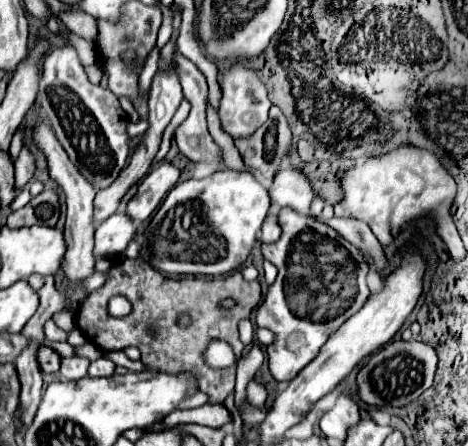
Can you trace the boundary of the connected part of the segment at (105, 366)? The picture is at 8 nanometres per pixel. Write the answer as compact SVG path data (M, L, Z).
M99 357L89 367L89 377L109 377L115 373L115 363L107 357Z

